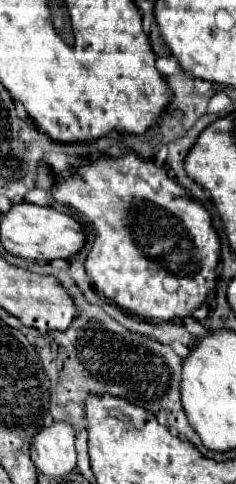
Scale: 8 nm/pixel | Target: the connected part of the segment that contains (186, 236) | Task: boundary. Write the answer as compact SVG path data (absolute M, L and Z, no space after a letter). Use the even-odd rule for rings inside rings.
M126 153L118 159L102 157L74 169L68 181L58 177L58 183L52 189L52 197L88 217L96 239L86 259L86 271L94 287L106 295L110 303L156 323L186 319L202 303L206 303L216 285L220 237L212 225L210 213L196 199L192 199L184 187L174 183L164 167L160 169L152 161L142 161L134 153ZM164 277L178 279L180 289L176 293L168 293L162 285Z

